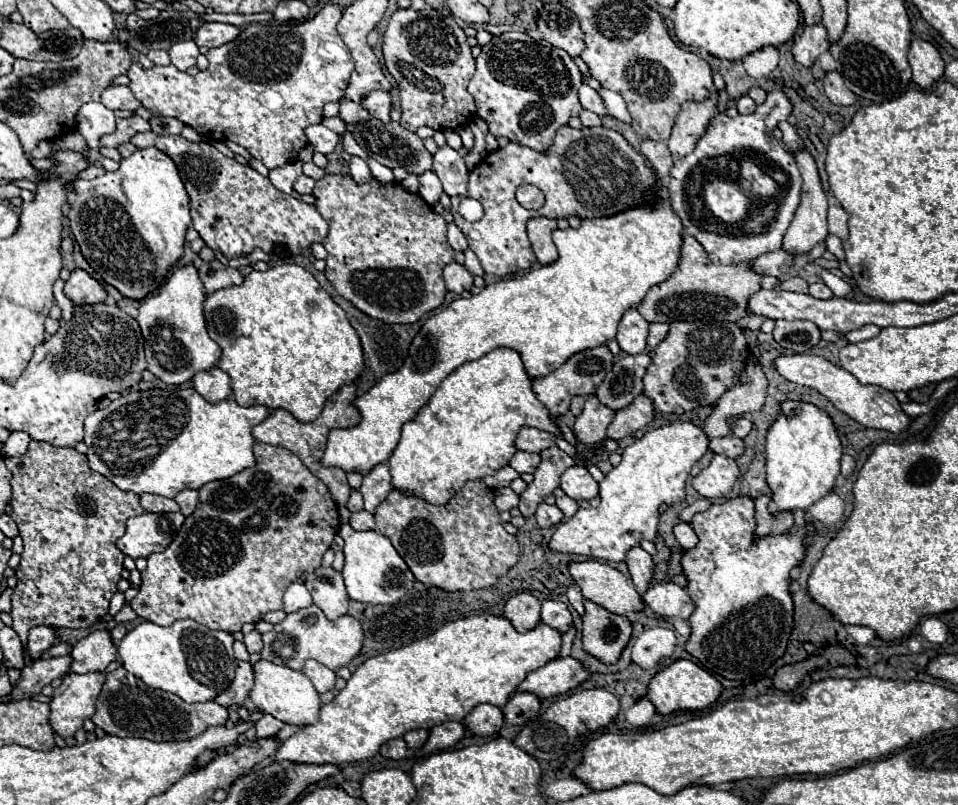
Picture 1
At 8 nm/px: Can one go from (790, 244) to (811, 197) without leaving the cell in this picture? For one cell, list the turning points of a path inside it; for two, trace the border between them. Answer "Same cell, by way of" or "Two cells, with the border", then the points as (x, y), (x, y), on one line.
Same cell, by way of (802, 220)

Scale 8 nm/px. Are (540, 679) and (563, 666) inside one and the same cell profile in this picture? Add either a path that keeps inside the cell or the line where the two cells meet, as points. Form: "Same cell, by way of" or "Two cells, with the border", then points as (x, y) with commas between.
Same cell, by way of (543, 675)

